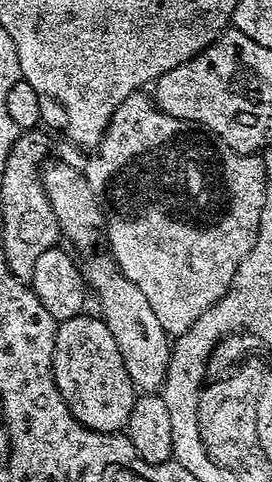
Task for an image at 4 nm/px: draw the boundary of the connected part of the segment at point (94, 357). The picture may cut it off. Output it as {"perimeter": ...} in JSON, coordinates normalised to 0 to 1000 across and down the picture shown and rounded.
{"perimeter":[[[357,654],[268,656],[213,672],[213,691],[199,703],[199,790],[250,851],[313,888],[331,888],[342,896],[423,900],[460,890],[485,859],[500,807],[471,784],[471,768],[456,768],[456,743],[441,743],[441,726],[426,718],[426,701],[412,701],[412,685],[397,685],[390,670]]]}

